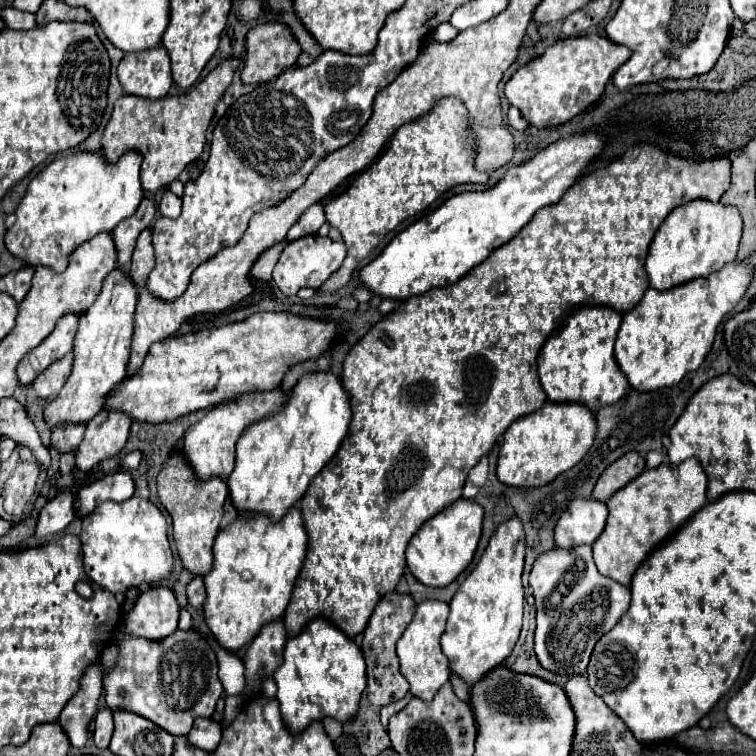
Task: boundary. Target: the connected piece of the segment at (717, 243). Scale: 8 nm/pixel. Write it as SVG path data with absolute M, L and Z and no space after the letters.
M692 199L684 205L678 205L658 227L650 243L646 259L650 287L664 291L696 277L708 277L712 271L736 259L740 235L742 219L738 209L732 205L708 199Z

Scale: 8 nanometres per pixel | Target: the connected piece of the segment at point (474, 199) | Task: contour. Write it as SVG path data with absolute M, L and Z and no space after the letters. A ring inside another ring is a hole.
M596 133L558 139L530 161L508 167L506 175L494 187L450 197L436 211L398 233L372 263L360 269L358 279L374 295L398 301L420 295L432 287L456 283L494 249L508 243L538 209L556 203L578 179L582 169L602 151L602 143L604 137Z

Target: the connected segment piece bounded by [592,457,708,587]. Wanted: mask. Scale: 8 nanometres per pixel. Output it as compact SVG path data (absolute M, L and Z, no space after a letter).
M696 457L686 459L680 465L660 465L656 469L644 469L636 479L632 479L626 487L622 487L620 491L616 491L608 501L608 525L604 529L604 533L596 539L596 543L592 545L594 549L594 563L598 567L598 571L622 585L630 585L630 579L636 571L636 567L648 557L650 551L654 551L666 537L670 537L672 533L676 533L680 529L680 525L692 515L696 513L704 503L706 503L706 473L700 465L700 461Z

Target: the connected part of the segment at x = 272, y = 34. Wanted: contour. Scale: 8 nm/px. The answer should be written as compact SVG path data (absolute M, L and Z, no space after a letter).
M268 21L262 25L256 25L254 29L248 31L248 43L246 43L246 53L244 53L244 69L242 69L242 81L244 83L260 83L260 81L270 81L278 77L282 71L290 69L296 65L298 57L302 53L300 43L292 35L290 27L278 21Z

